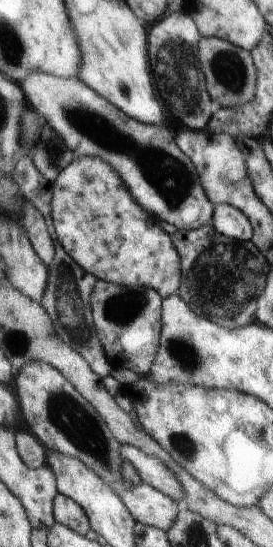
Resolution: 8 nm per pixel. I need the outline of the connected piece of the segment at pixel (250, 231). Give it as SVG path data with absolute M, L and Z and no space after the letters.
M230 203L217 205L214 225L224 234L237 238L238 242L254 242L257 235L256 226L250 215Z

